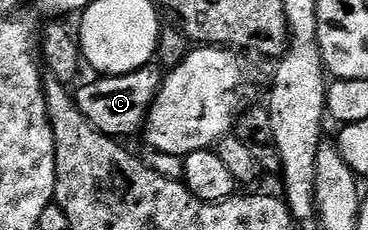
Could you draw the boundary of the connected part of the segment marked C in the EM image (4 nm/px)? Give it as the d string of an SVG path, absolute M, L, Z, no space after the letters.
M151 64L141 66L139 70L131 74L115 74L113 76L95 77L95 82L83 81L76 90L78 110L100 132L104 132L110 138L126 140L129 134L134 134L143 129L146 117L154 106L160 88L164 70L161 65Z

